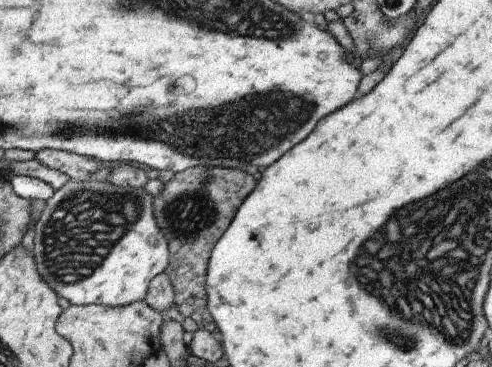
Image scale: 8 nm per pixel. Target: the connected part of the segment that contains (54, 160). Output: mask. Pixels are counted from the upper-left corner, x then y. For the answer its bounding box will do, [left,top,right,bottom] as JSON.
[34,149,97,181]

